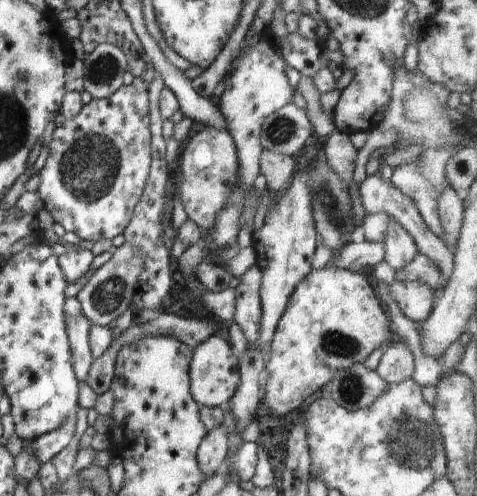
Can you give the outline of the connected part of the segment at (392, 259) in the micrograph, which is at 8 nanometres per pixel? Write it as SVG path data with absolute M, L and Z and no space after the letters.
M392 221L385 233L384 260L392 270L405 270L406 266L416 258L418 246L412 236L397 222Z

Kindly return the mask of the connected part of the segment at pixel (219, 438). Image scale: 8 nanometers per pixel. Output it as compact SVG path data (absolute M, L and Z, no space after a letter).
M222 426L207 432L197 451L198 464L204 476L213 477L223 471L228 456L228 436Z

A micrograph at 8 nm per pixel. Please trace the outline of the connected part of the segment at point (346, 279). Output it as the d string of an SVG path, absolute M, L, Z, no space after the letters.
M324 266L321 270L312 269L309 274L306 274L306 276L300 280L300 283L296 288L294 288L294 292L292 292L292 295L288 300L286 311L282 314L280 322L278 322L272 344L270 344L270 346L272 346L272 352L267 364L265 365L265 374L268 374L268 378L266 384L266 396L264 396L262 402L266 403L266 406L268 406L268 410L270 410L270 414L272 414L272 416L282 418L282 416L287 416L290 412L294 412L296 408L300 408L300 406L309 398L312 398L317 393L320 393L323 388L327 387L338 372L347 370L352 366L352 364L356 364L356 362L364 363L366 358L368 358L374 350L381 347L384 348L384 342L388 342L388 339L391 338L393 326L392 323L388 321L388 317L386 318L384 311L382 311L382 303L378 301L379 299L376 298L374 290L368 283L368 280L366 280L366 278L361 274L353 273L351 270L347 270L346 268L338 268L338 266Z

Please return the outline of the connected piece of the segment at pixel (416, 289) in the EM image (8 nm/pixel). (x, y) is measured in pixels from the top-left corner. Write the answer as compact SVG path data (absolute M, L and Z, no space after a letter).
M392 282L389 285L392 298L398 303L400 312L409 320L424 322L430 316L437 293L420 282Z

